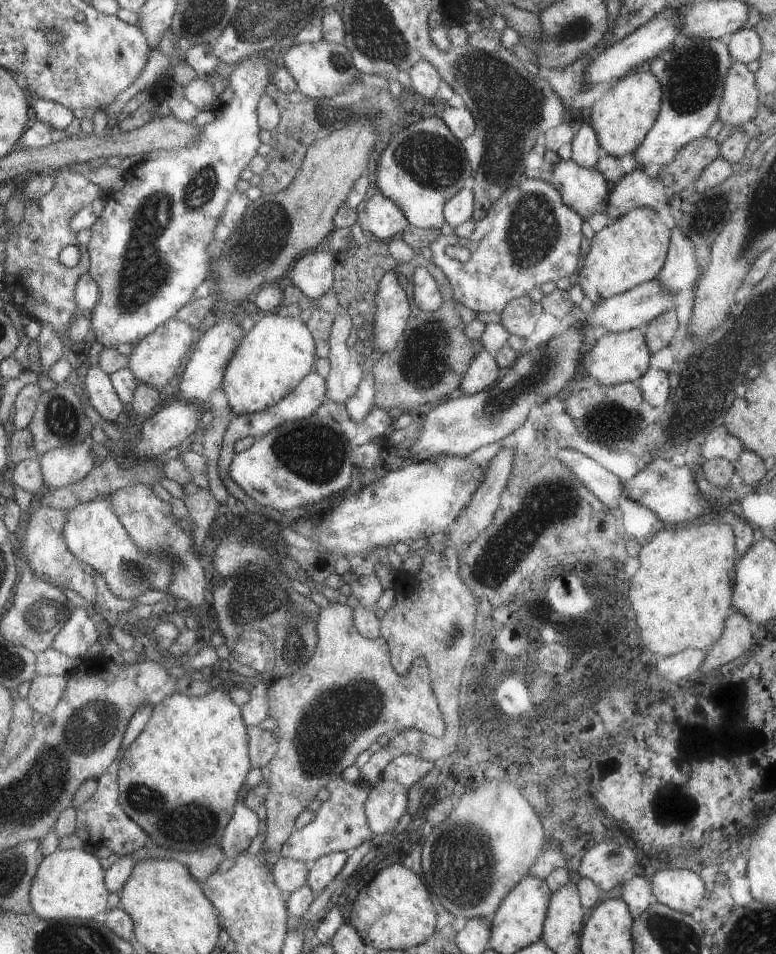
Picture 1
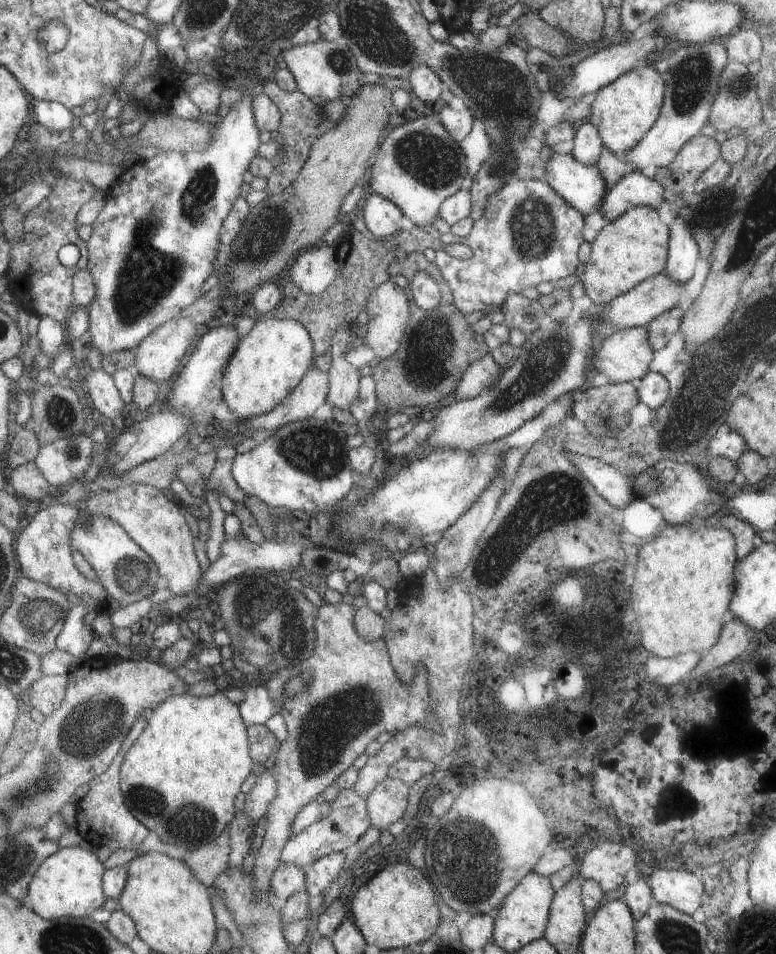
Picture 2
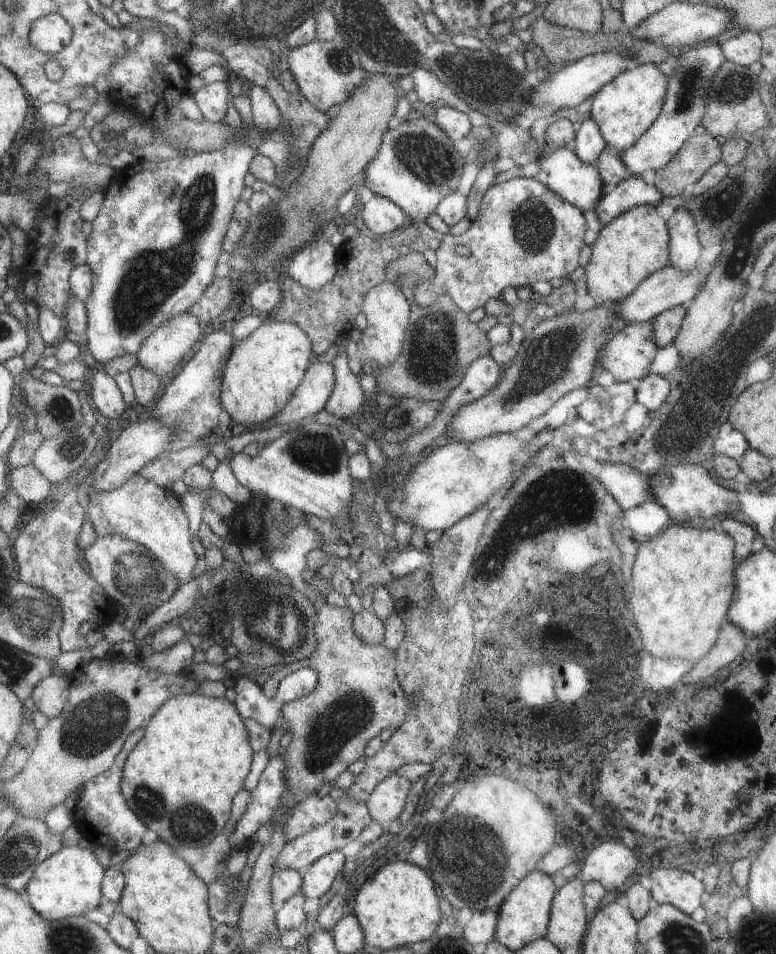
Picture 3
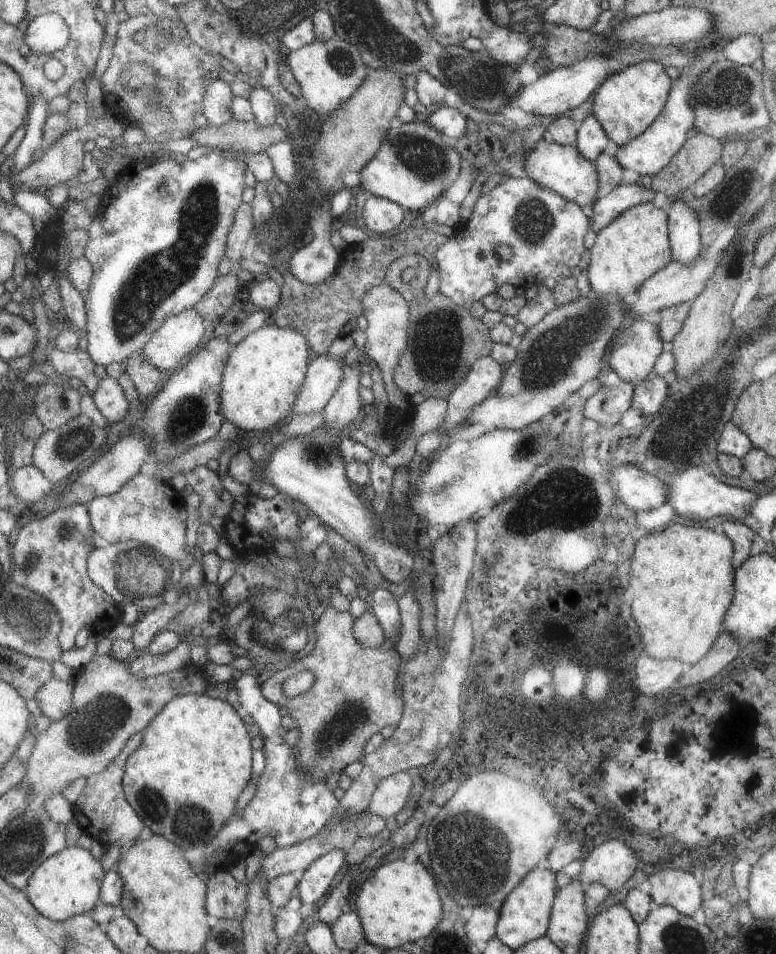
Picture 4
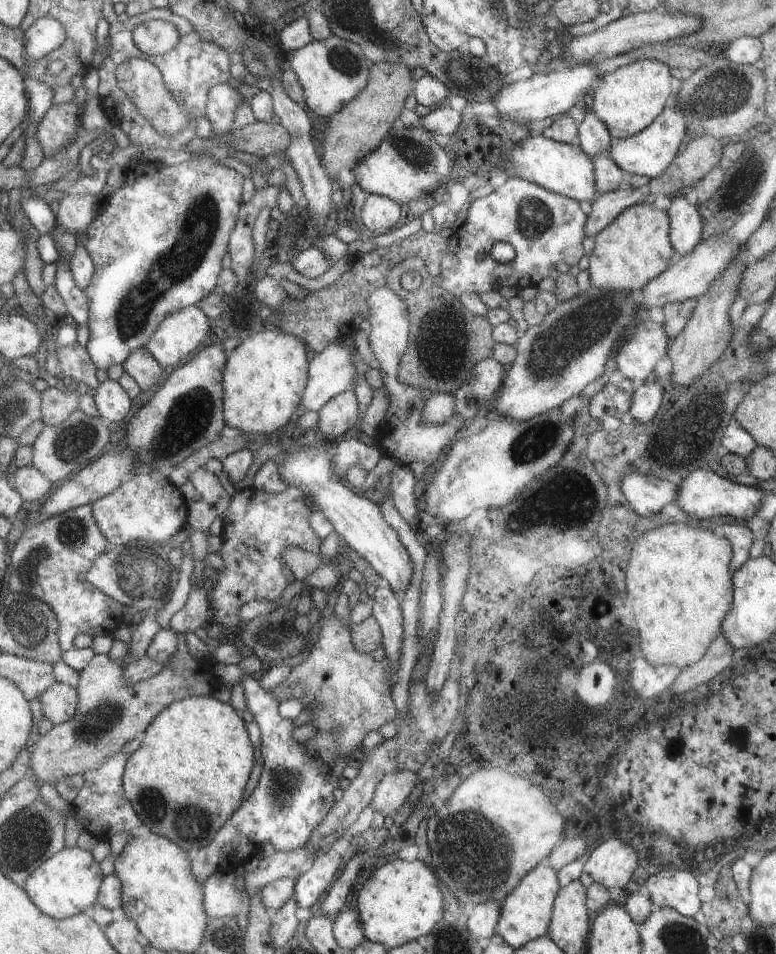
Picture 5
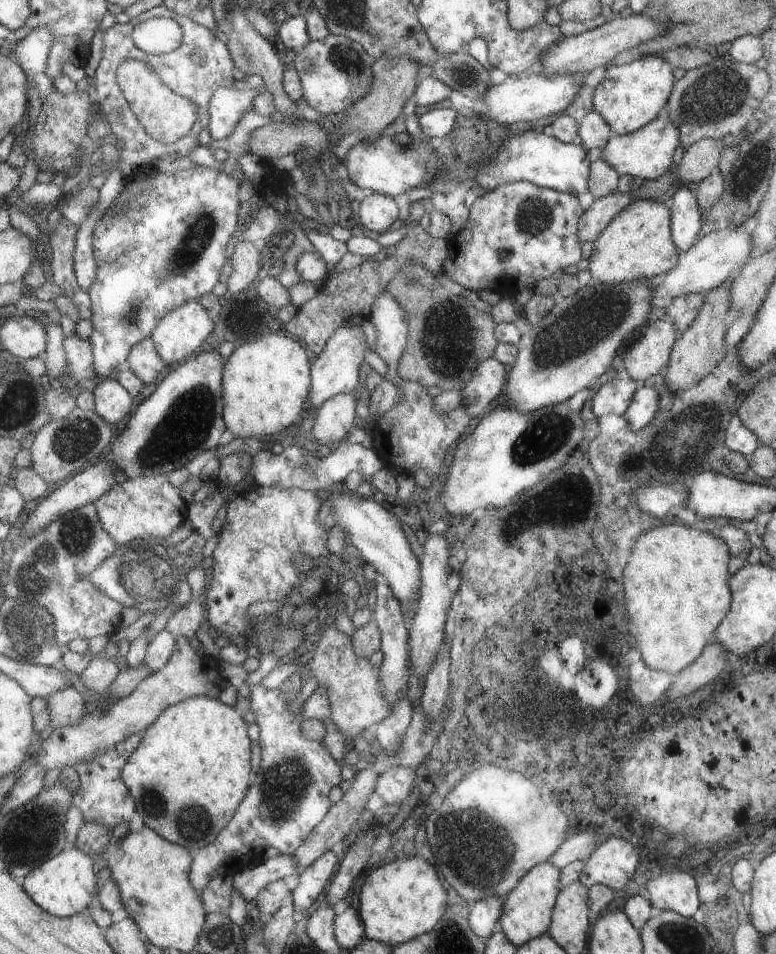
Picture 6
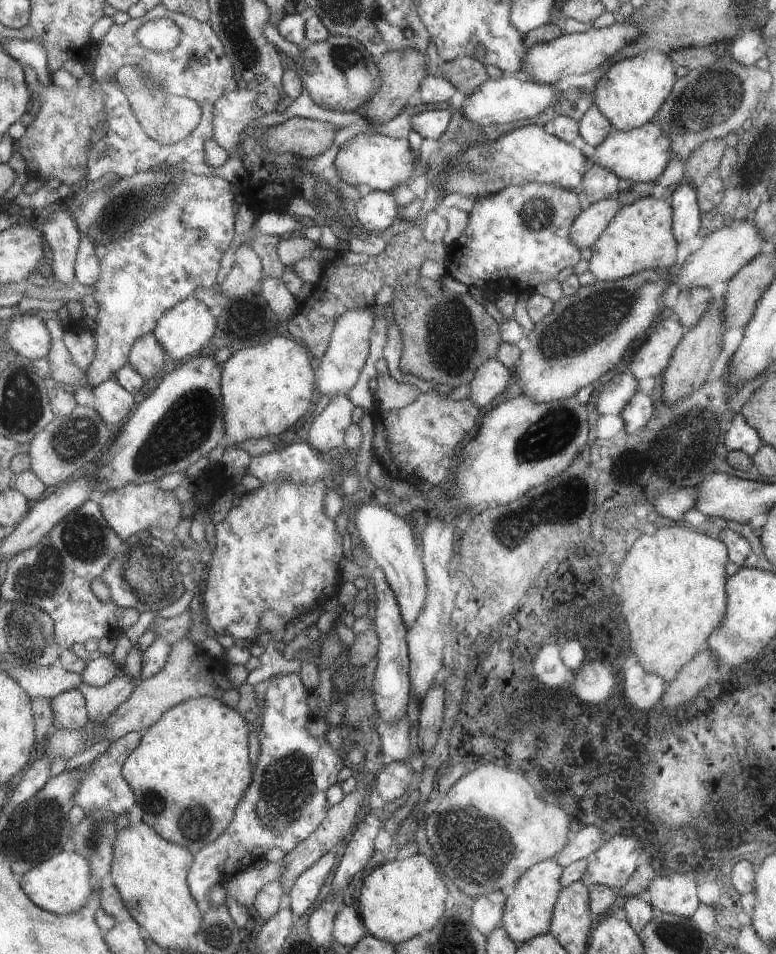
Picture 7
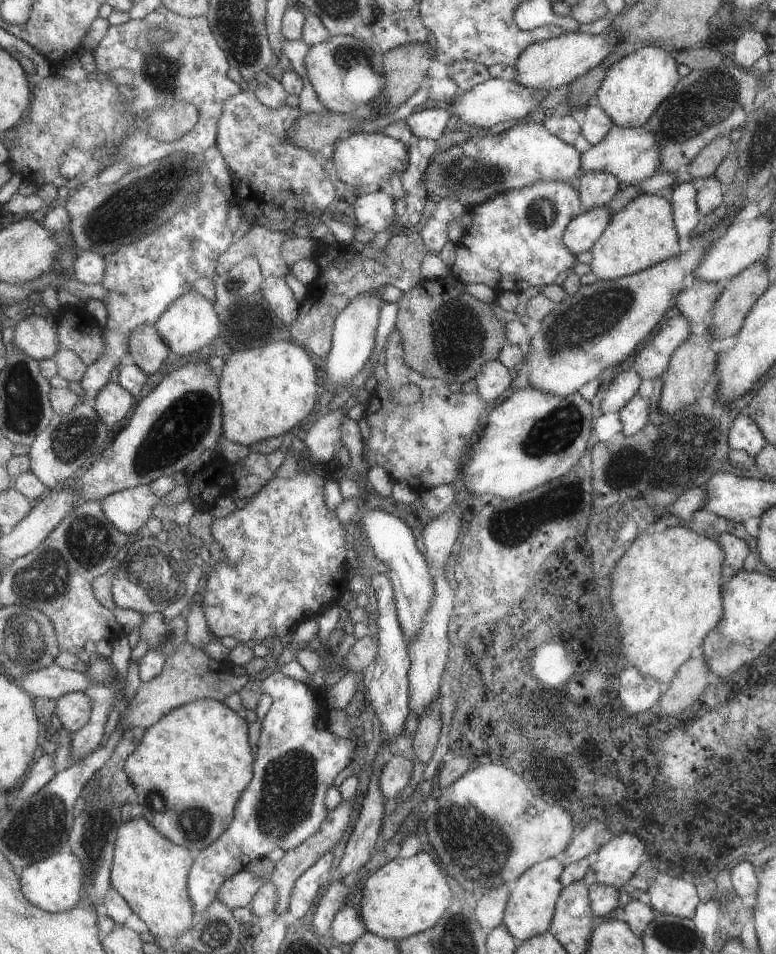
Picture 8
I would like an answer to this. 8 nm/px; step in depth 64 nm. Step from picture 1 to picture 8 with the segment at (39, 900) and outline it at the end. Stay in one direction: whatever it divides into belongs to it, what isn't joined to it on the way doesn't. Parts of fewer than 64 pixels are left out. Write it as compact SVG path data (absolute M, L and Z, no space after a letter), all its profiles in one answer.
M73 852L57 853L48 859L28 866L19 874L22 891L25 896L43 910L60 913L71 910L81 904L83 900L83 887L85 871L82 860Z

